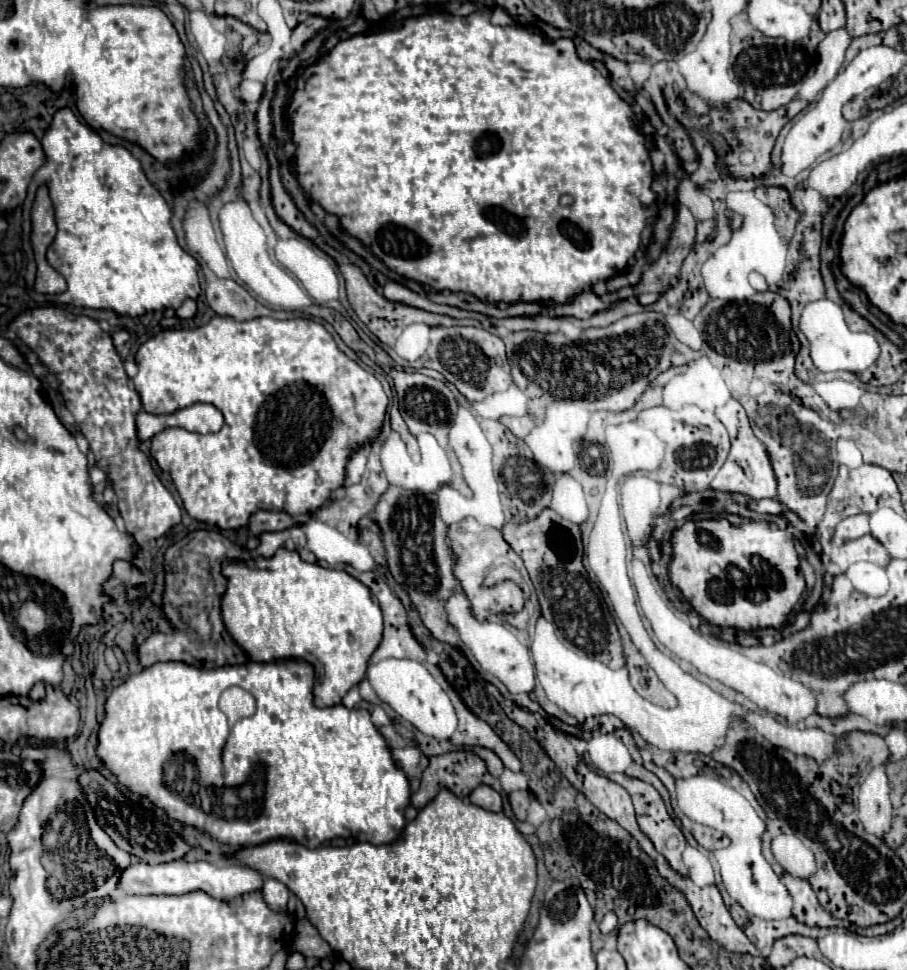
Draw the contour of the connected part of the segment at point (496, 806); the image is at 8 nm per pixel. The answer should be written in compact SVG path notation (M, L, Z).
M477 786L471 794L469 794L469 800L489 812L501 812L501 796L489 788L489 786Z

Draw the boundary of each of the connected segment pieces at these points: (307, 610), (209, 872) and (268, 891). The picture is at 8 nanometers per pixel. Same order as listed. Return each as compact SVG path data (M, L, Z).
M279 548L271 558L251 558L245 562L229 562L221 574L227 578L227 590L221 596L223 624L239 644L239 648L255 662L271 662L275 658L305 660L315 670L315 706L335 706L341 698L365 678L367 662L377 650L383 634L381 608L373 600L369 588L343 570L321 568L299 558L295 550Z
M173 860L165 864L145 864L137 862L125 868L119 876L117 888L127 894L185 894L193 890L203 890L209 896L217 900L229 900L235 902L241 894L259 890L263 884L263 876L257 870L245 868L243 864L233 862L185 862L185 860Z
M269 878L269 880L263 884L263 896L265 896L265 902L269 904L269 908L279 910L279 912L285 912L285 910L287 910L289 890L287 890L279 880Z

